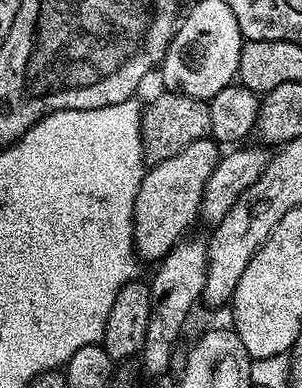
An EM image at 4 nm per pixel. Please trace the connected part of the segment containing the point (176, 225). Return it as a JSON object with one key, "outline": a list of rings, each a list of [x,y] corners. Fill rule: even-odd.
{"outline":[[[208,136],[189,144],[185,152],[177,152],[177,156],[169,156],[169,160],[154,163],[144,173],[133,208],[135,252],[144,263],[158,263],[197,222],[205,183],[209,181],[209,176],[213,176],[213,168],[220,157],[220,147],[214,138]]]}

